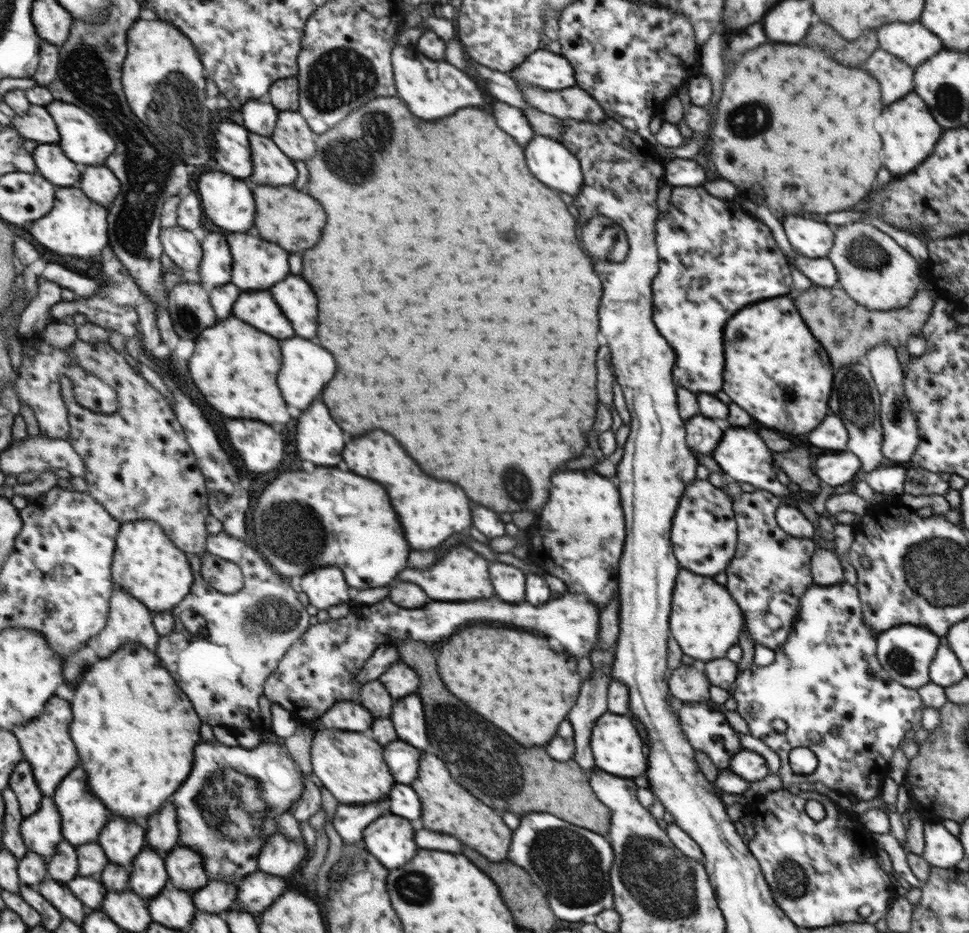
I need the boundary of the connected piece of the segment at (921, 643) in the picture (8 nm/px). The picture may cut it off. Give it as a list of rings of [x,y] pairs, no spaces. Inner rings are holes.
[[[901,624],[879,633],[878,659],[888,676],[909,689],[924,686],[929,679],[929,666],[944,638],[919,624]]]

